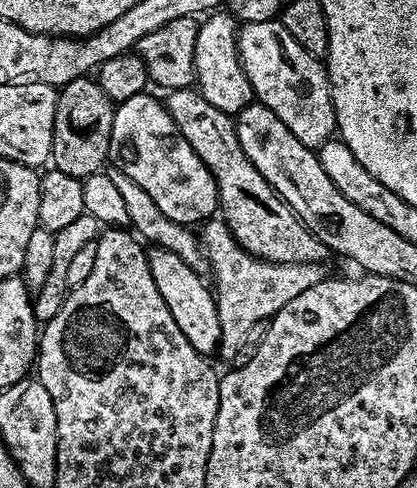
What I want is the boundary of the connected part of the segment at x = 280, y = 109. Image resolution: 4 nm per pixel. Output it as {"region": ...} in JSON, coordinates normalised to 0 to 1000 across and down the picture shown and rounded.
{"region":[[[669,39],[578,47],[566,68],[566,92],[590,160],[600,160],[607,199],[657,225],[657,234],[676,242],[686,266],[695,266],[715,291],[736,303],[765,307],[779,291],[799,285],[806,227],[787,141],[760,117],[724,102],[705,78],[695,78],[695,61],[686,61]]]}

